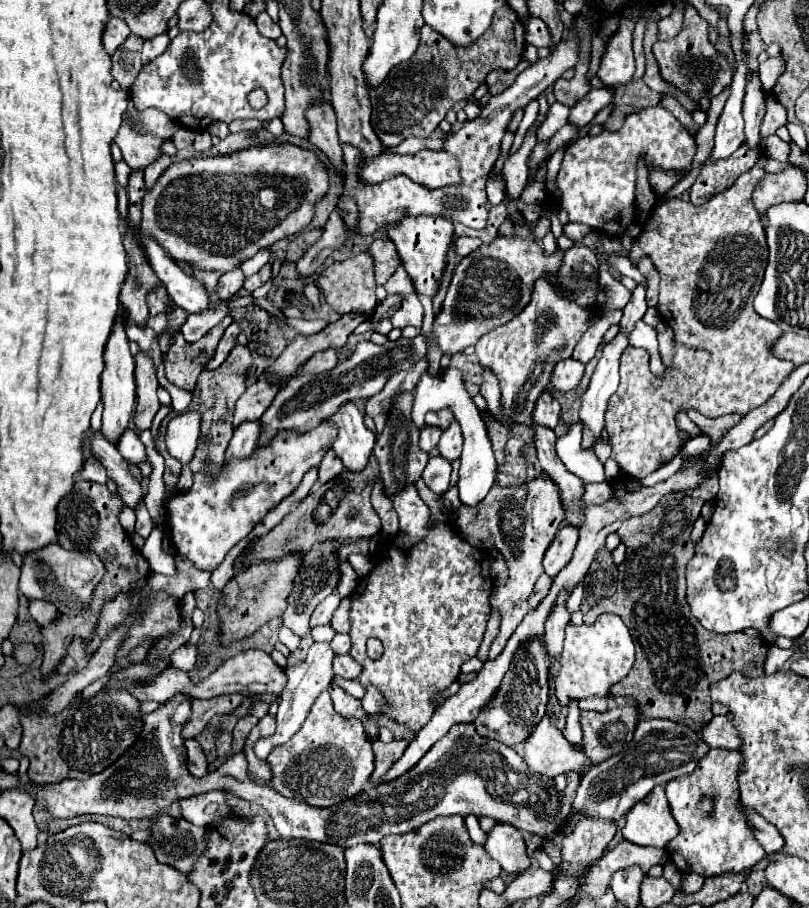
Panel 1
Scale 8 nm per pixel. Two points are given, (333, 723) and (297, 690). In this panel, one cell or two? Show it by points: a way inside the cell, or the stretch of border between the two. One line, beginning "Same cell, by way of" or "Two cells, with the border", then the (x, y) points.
Two cells, with the border (267, 759), (270, 752), (276, 746), (284, 744), (284, 742), (287, 742), (300, 730), (318, 696), (322, 692), (328, 691)

